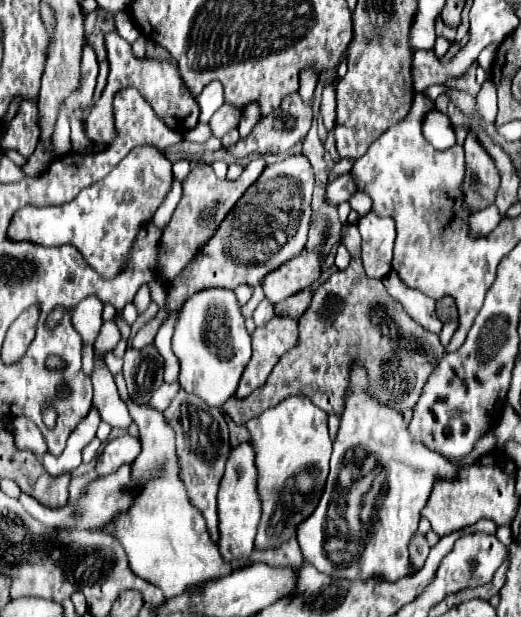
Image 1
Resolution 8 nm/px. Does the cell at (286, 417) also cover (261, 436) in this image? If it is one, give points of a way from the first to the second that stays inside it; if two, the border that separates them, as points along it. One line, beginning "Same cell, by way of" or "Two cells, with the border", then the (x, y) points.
Same cell, by way of (275, 422)

